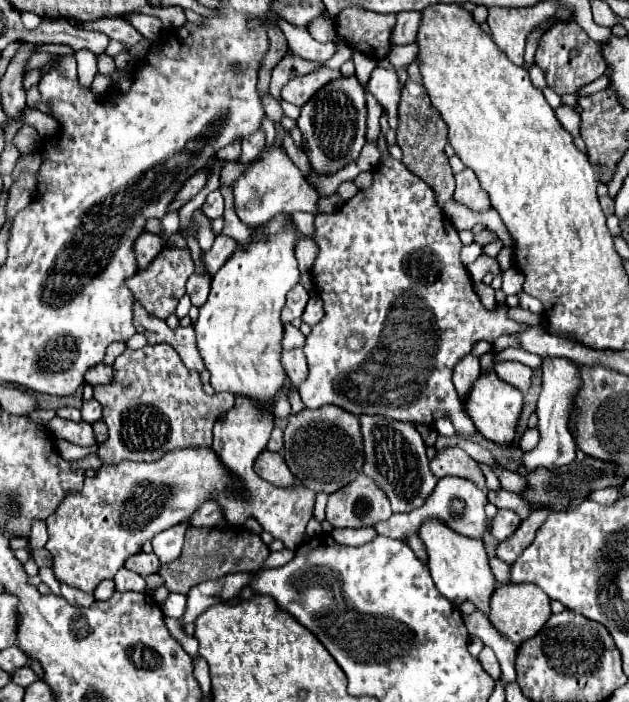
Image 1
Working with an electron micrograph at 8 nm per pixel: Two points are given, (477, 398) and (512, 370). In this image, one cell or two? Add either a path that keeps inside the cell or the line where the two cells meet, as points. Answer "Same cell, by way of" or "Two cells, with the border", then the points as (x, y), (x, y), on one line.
Two cells, with the border (495, 368), (498, 377), (501, 377), (502, 381), (510, 383), (510, 385), (513, 385), (514, 387), (516, 387), (516, 389), (519, 389), (524, 394)

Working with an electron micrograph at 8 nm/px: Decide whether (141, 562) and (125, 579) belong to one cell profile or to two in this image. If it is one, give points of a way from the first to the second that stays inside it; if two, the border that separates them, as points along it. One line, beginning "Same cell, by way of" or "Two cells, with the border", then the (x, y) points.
Two cells, with the border (124, 566), (126, 569), (130, 569), (130, 571), (136, 572), (139, 576), (145, 578)

